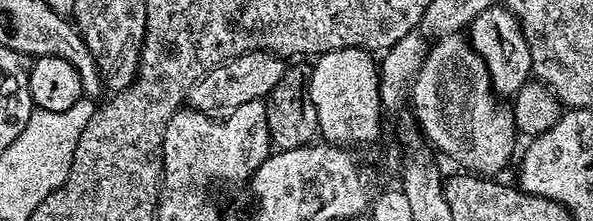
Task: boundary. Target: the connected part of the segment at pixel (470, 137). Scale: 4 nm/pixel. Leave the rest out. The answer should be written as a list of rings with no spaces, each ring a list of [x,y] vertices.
[[[459,33],[436,38],[430,44],[409,96],[410,106],[415,106],[415,121],[428,144],[440,156],[448,155],[460,163],[464,172],[484,177],[498,176],[515,151],[514,113],[508,104],[498,101],[503,102],[497,98],[485,61]]]

